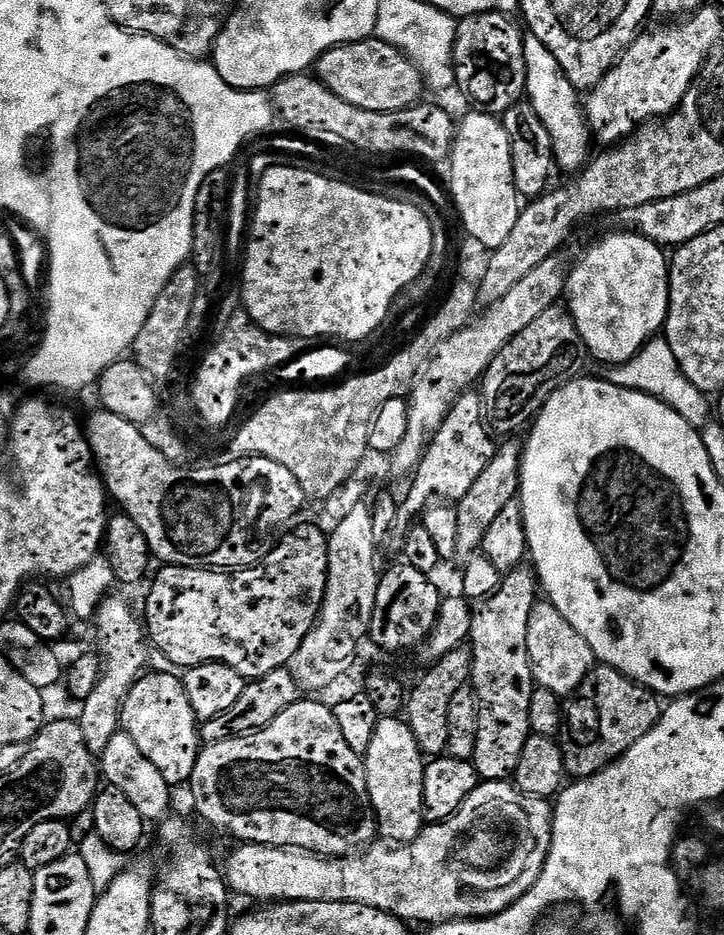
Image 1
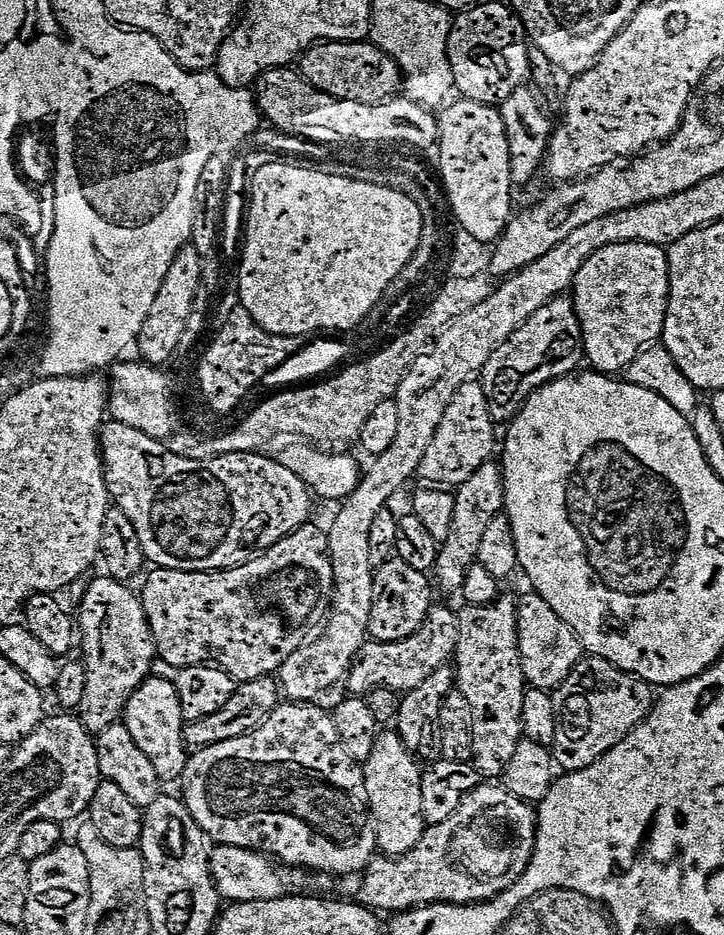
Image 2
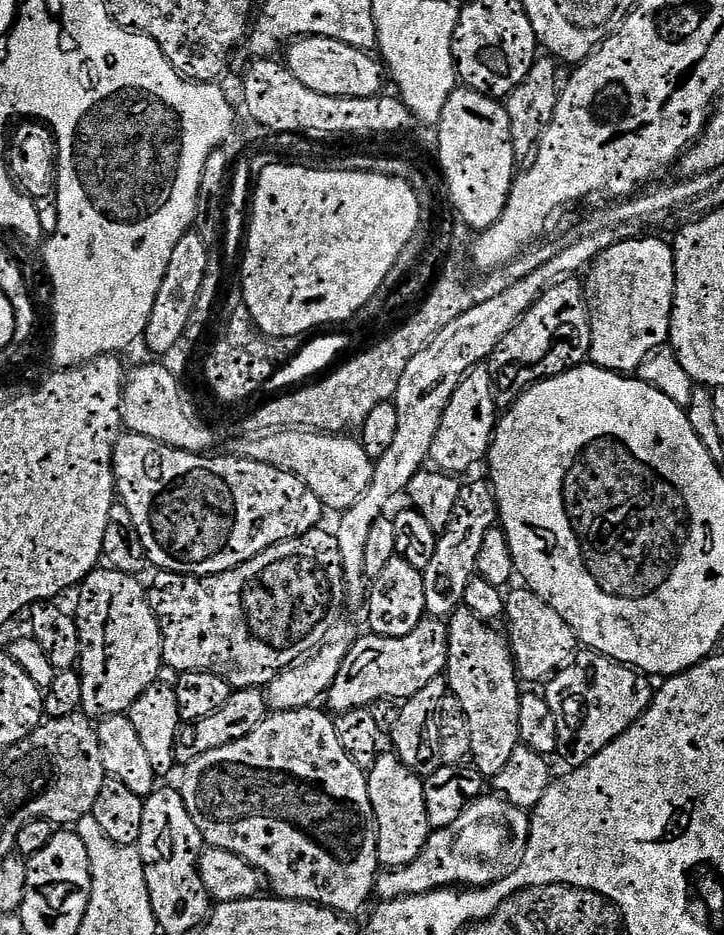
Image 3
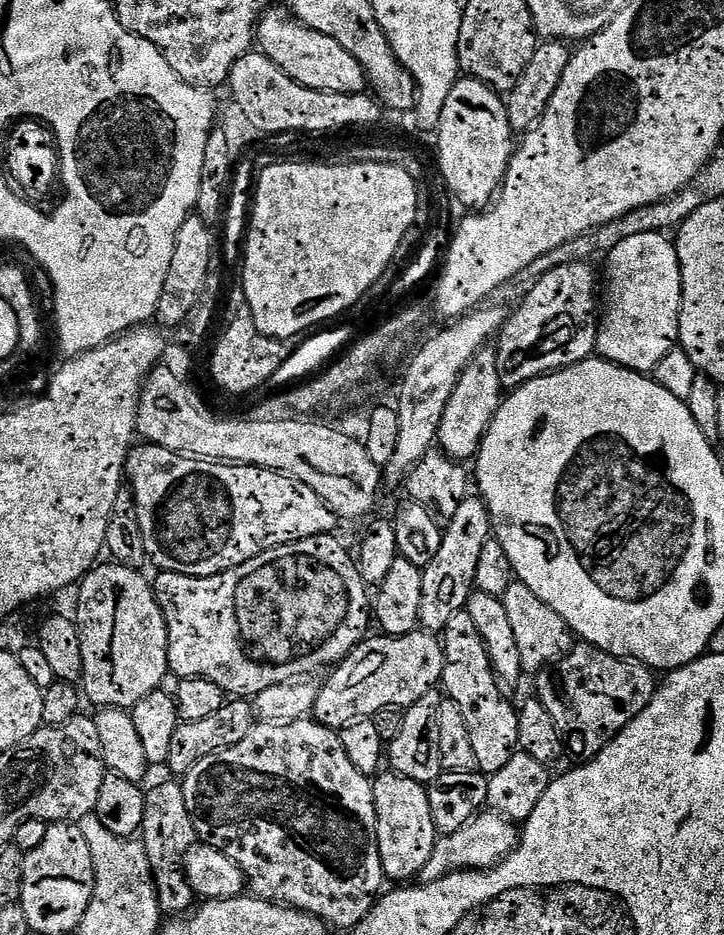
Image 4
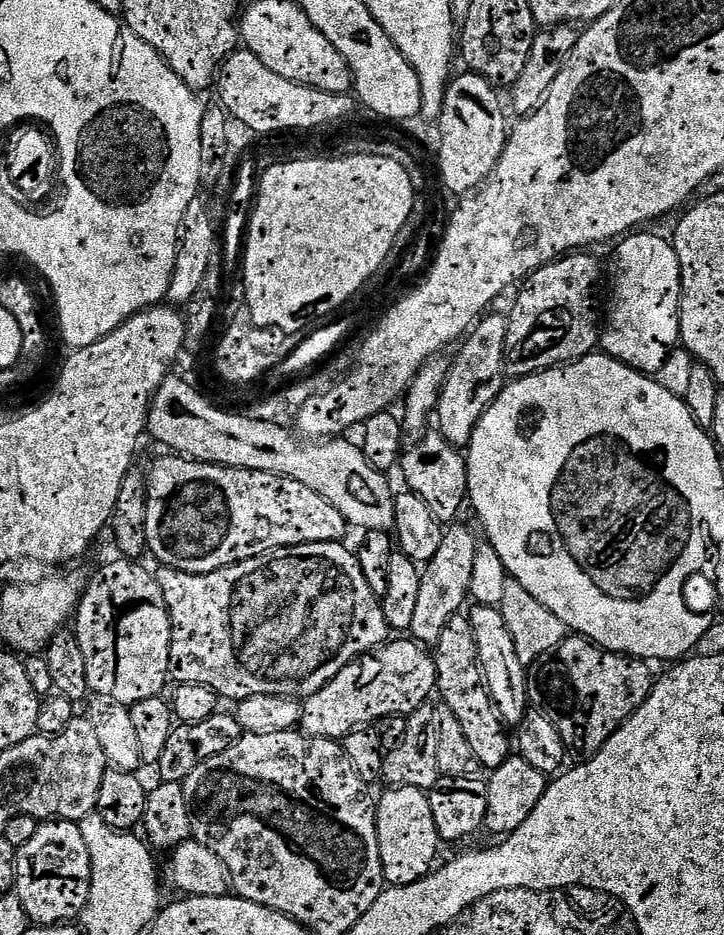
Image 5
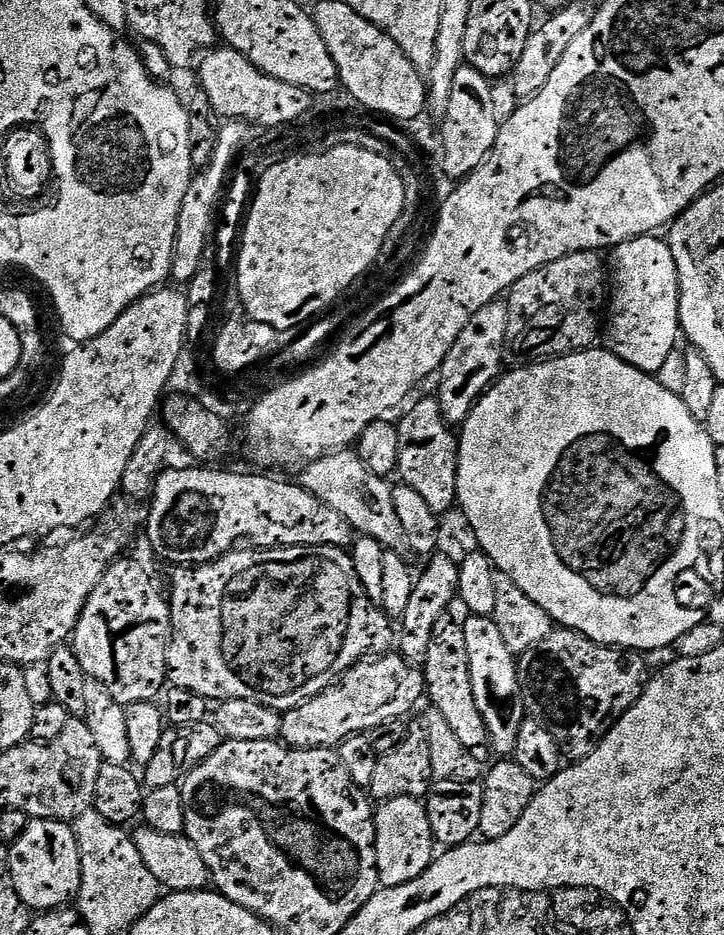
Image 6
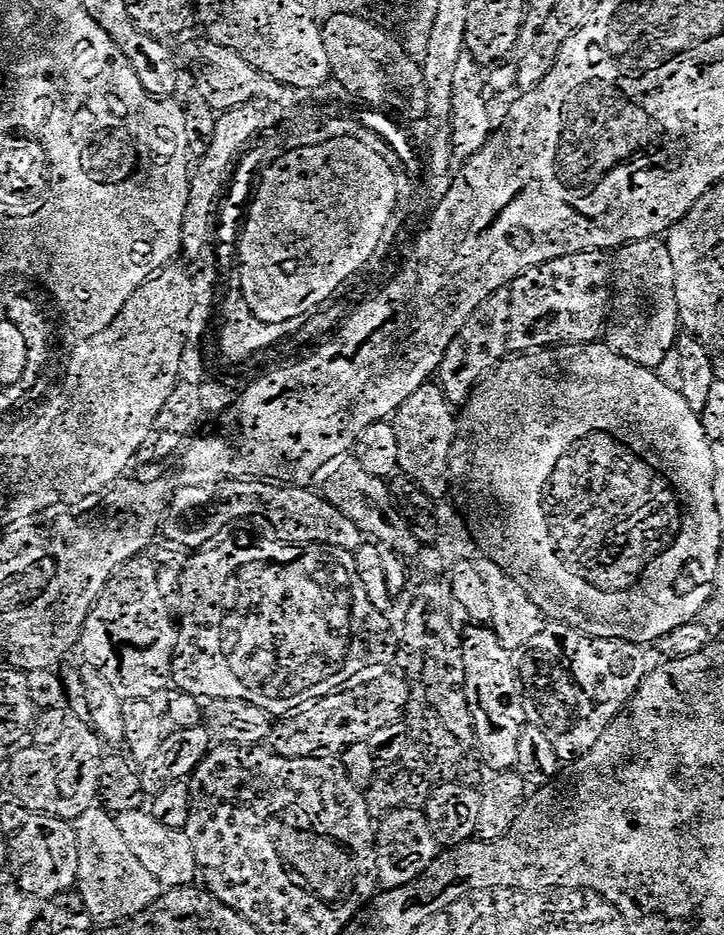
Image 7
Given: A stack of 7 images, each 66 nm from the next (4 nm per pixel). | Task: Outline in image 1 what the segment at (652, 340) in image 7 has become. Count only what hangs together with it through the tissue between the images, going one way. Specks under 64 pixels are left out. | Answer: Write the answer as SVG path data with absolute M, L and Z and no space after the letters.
M615 230L609 236L601 238L597 244L592 244L580 256L577 264L571 265L568 282L566 285L566 307L572 313L578 334L582 338L584 347L589 357L593 356L596 360L601 360L604 366L615 366L625 364L630 358L634 358L634 354L638 354L638 350L642 350L642 346L653 339L663 329L664 324L668 320L668 270L670 267L669 257L666 255L665 249L659 244L650 242L646 237L641 236L631 230Z

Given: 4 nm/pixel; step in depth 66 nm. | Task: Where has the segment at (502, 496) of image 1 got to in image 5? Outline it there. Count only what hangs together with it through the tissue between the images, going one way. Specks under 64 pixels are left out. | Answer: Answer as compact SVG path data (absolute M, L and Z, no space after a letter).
M468 528L447 529L442 538L442 546L438 546L438 554L423 569L418 586L418 603L414 610L414 622L410 629L411 639L425 645L435 646L442 638L442 630L450 622L450 618L461 611L464 599L469 599L472 591L472 575L474 574L474 556L478 537Z

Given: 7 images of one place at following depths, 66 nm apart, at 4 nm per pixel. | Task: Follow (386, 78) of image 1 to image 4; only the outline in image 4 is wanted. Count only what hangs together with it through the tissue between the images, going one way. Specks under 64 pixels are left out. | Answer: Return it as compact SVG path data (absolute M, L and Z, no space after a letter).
M269 10L260 17L255 34L259 51L268 56L274 66L278 66L286 74L290 74L294 82L310 90L330 94L358 94L365 91L364 67L360 65L358 58L354 58L354 54L350 54L350 50L334 42L334 38L313 28L307 28L295 18L289 18L283 11L276 11Z

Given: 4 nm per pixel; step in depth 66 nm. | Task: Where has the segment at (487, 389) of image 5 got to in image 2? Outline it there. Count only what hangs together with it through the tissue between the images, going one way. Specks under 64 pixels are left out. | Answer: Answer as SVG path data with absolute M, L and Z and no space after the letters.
M480 382L464 384L462 390L458 390L458 394L454 394L454 398L438 426L434 442L428 448L423 463L420 464L419 475L425 476L428 479L427 483L432 486L459 486L464 484L481 466L493 463L495 456L492 455L495 452L497 455L498 452L498 444L496 448L496 427L498 424L493 417L490 396L485 385L483 388Z

